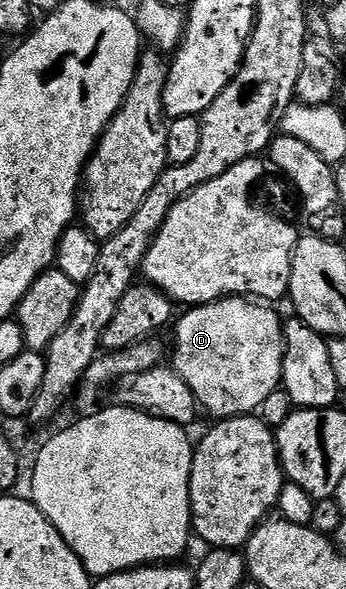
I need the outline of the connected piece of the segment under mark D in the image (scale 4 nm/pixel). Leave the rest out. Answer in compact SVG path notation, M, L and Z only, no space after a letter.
M224 297L221 301L213 301L210 305L198 305L187 310L188 313L180 322L177 320L176 325L176 346L172 349L171 368L176 370L176 374L182 379L186 379L186 383L190 387L190 391L194 395L197 406L201 410L204 409L210 416L215 419L227 419L230 417L243 417L252 415L259 410L262 403L266 403L270 391L281 388L284 379L284 327L285 322L280 321L280 317L275 313L273 306L268 303L257 303L252 299L243 297Z

